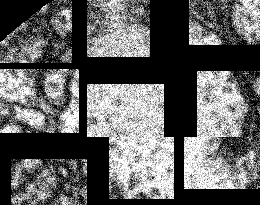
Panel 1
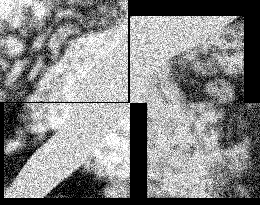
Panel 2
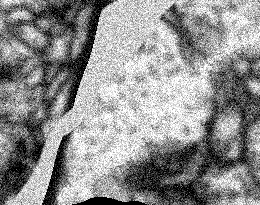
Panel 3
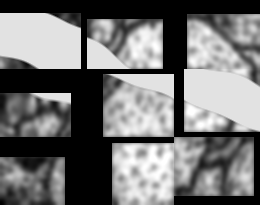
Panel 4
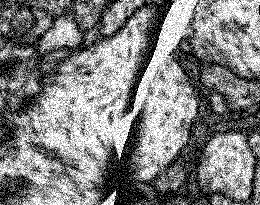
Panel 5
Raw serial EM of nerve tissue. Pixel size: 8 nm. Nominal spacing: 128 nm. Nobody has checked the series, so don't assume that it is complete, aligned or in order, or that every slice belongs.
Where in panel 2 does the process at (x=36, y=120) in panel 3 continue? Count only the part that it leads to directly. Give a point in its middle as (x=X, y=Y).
(x=21, y=66)

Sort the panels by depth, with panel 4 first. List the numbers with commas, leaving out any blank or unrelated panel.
4, 3, 2, 1, 5

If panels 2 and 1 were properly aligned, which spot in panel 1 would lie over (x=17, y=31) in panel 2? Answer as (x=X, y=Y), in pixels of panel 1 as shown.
(x=16, y=106)

